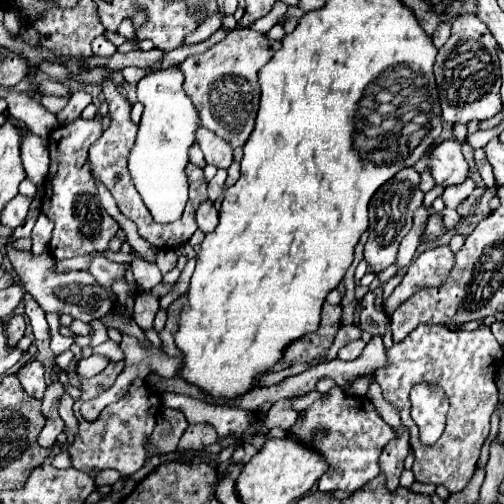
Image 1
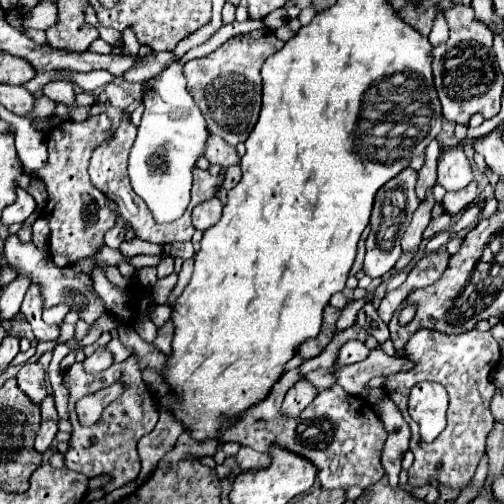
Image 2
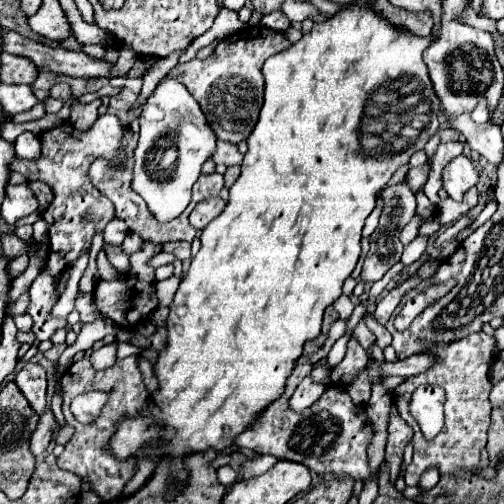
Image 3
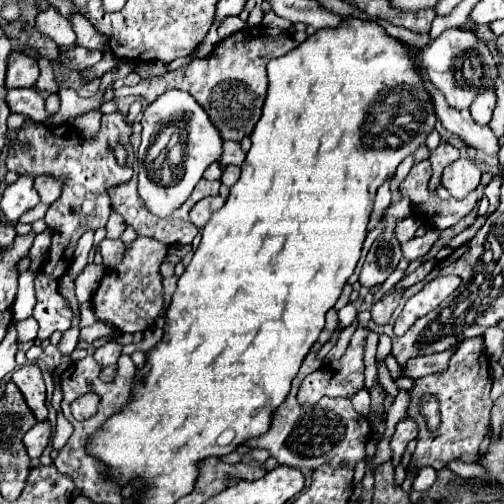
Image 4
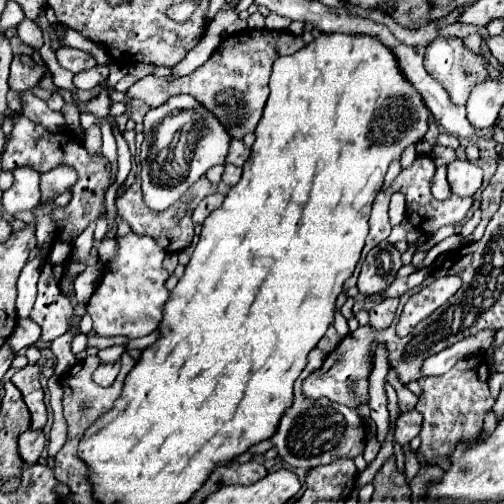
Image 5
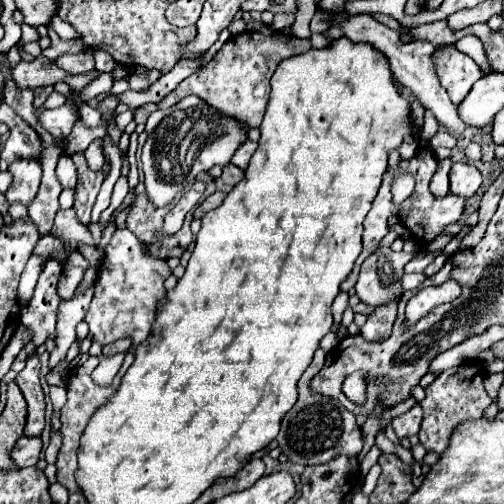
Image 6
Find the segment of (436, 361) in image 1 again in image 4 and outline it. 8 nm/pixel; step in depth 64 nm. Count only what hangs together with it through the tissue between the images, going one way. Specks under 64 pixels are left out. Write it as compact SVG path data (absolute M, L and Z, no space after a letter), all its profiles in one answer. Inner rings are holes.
M474 336L468 340L462 340L444 372L436 372L424 378L414 380L414 388L408 390L410 394L410 404L408 404L408 418L418 422L418 446L412 454L410 466L420 470L424 466L432 466L436 470L442 470L448 466L450 460L462 460L462 462L476 462L478 458L478 448L482 440L488 434L490 428L490 408L492 408L492 398L490 398L490 388L492 388L492 378L490 378L490 362L488 362L488 352L486 352L486 342L482 336ZM422 394L436 394L442 402L442 434L434 436L426 430L424 418L418 414L418 400Z

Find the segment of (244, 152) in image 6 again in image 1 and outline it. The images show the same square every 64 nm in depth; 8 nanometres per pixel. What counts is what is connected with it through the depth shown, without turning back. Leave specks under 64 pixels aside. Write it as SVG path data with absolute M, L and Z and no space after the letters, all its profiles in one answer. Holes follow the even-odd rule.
M200 126L196 130L196 142L200 144L208 164L214 164L216 168L228 168L232 164L232 148L230 148L230 144L224 142L214 132Z

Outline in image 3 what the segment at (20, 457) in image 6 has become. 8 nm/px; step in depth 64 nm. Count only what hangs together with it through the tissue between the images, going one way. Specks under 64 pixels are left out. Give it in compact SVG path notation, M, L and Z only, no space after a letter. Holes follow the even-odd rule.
M46 408L44 414L40 416L40 422L38 422L36 430L30 436L30 450L32 450L34 456L40 456L48 448L48 444L52 442L54 430L56 430L56 418L54 418L52 410Z

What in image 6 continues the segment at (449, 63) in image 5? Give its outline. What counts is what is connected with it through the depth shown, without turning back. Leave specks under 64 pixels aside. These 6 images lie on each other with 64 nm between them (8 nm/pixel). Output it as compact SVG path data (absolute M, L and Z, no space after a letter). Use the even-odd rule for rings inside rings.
M454 44L436 48L432 54L432 62L440 84L446 88L454 104L460 104L464 96L468 96L474 82L482 78L480 66L468 54L456 50Z

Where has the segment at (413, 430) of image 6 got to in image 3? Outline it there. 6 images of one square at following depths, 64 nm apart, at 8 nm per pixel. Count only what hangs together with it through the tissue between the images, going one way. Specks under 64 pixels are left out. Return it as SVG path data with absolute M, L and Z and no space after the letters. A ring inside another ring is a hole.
M396 406L390 408L390 422L388 422L388 442L386 442L386 460L384 464L390 468L390 482L396 484L398 472L402 466L402 454L406 444L412 440L412 428L400 418Z

